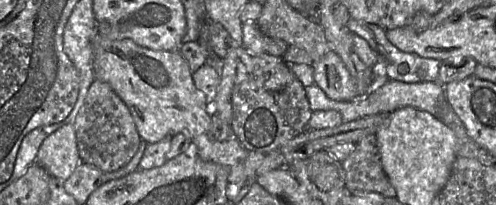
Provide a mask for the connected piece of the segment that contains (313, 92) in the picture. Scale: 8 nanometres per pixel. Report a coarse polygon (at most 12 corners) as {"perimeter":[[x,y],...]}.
{"perimeter":[[381,81],[366,96],[330,99],[305,87],[310,109],[336,110],[343,122],[412,106],[437,116],[439,81]]}

